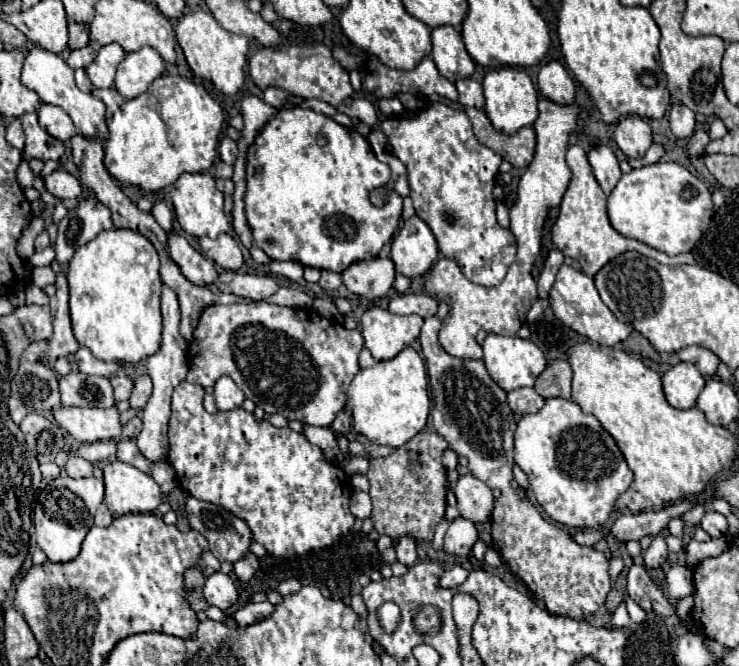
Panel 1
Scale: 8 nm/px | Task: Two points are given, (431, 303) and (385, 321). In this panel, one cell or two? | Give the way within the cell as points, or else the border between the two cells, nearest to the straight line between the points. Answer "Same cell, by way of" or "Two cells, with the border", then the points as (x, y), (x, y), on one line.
Two cells, with the border (386, 307), (389, 309), (389, 312), (392, 312), (393, 314), (418, 314), (419, 316), (421, 316), (421, 318), (424, 319)

